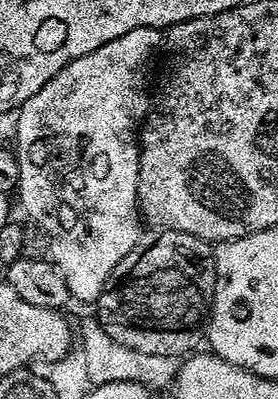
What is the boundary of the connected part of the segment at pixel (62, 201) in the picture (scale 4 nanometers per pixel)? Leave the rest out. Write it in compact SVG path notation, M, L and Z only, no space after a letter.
M136 27L136 31L128 31L128 35L120 35L120 39L112 39L112 43L104 43L104 47L96 47L96 51L92 51L88 55L80 55L80 59L72 59L72 63L68 63L59 73L52 75L52 79L48 79L48 83L44 83L44 87L40 87L40 91L36 91L36 95L32 95L32 99L25 101L18 109L20 127L16 138L16 156L20 167L20 179L18 180L16 197L22 200L22 205L26 208L27 215L30 216L29 220L50 236L49 260L60 271L70 296L75 302L97 302L98 296L106 288L112 271L118 266L120 259L124 259L124 255L128 255L128 251L132 251L132 247L136 247L138 242L140 236L140 228L138 229L138 221L140 225L138 207L140 137L136 132L136 125L134 129L134 120L137 119L138 113L140 117L150 110L152 93L150 89L146 90L146 68L150 65L150 56L153 55L154 48L157 45L161 46L163 41L163 30L152 27Z

